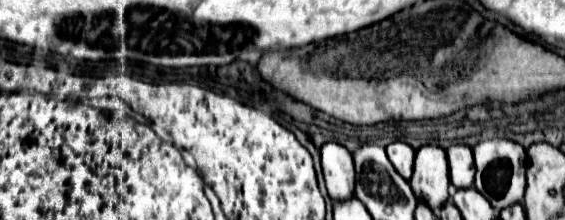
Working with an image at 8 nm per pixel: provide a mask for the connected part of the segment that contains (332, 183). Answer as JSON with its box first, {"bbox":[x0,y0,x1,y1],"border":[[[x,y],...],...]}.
{"bbox":[321,142,355,202],"border":[[[327,142],[321,148],[321,164],[323,164],[323,176],[327,184],[327,192],[331,200],[343,202],[351,196],[355,196],[355,168],[351,152],[337,144]]]}

